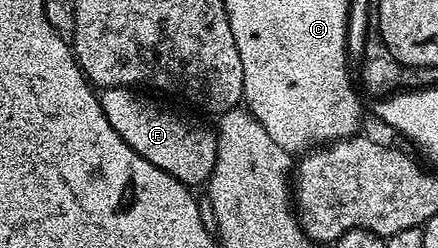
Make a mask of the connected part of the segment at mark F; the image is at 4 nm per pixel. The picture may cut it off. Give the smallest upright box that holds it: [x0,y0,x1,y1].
[101,87,217,189]

